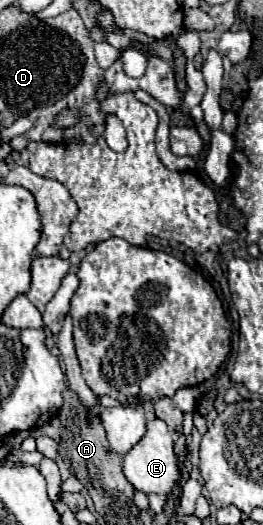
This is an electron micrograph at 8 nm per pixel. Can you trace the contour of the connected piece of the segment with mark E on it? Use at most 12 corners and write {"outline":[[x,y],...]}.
{"outline":[[151,418],[123,458],[125,478],[145,494],[179,480],[173,438]]}

